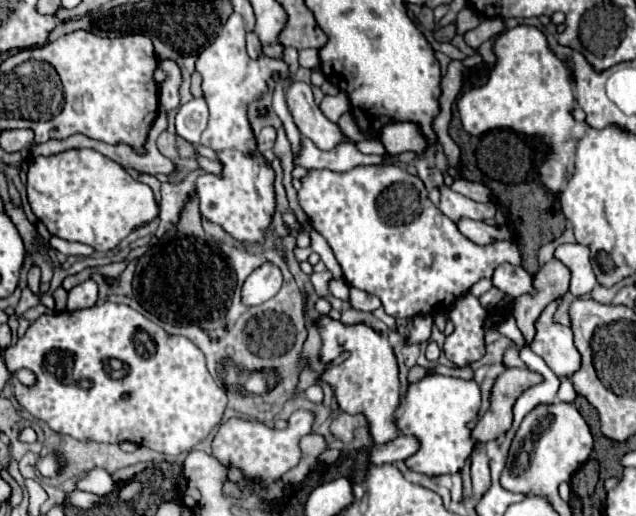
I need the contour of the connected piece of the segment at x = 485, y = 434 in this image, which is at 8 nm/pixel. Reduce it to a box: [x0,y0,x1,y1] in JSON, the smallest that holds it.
[471,368,543,442]

